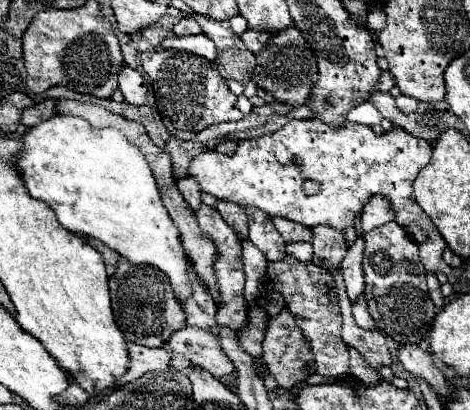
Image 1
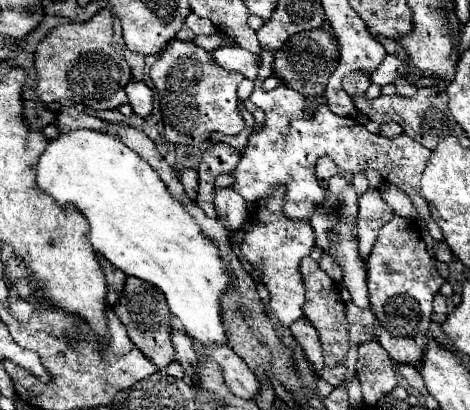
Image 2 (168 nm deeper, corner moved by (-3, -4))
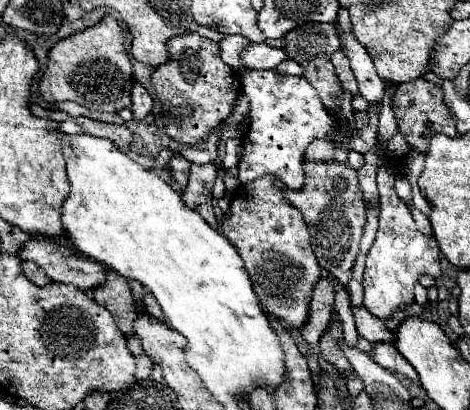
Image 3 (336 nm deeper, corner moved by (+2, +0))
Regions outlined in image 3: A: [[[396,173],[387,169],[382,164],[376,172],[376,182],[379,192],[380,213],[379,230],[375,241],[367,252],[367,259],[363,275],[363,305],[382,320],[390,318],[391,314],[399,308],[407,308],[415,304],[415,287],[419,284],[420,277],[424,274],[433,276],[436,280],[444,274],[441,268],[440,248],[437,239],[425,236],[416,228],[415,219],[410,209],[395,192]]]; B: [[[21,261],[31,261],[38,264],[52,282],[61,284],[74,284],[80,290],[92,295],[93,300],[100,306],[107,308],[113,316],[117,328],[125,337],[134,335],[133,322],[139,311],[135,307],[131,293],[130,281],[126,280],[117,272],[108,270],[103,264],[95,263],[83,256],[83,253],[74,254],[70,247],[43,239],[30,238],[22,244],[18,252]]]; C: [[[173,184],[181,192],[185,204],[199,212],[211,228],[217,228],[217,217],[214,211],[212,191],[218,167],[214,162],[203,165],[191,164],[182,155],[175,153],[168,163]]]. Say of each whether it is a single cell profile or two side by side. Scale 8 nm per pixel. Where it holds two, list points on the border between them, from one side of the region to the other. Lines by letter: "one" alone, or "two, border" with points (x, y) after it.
A: one
B: two, border (106, 269), (103, 281), (97, 284), (91, 290), (91, 293)
C: two, border (192, 164), (189, 168), (186, 187), (181, 192)

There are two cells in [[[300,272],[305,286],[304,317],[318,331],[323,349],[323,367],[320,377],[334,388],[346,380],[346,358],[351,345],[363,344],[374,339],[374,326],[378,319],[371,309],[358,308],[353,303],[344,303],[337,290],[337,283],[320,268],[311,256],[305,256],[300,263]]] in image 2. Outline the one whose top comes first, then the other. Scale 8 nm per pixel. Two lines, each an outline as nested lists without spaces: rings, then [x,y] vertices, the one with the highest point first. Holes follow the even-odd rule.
[[[305,256],[300,263],[300,272],[305,286],[304,317],[318,331],[323,349],[323,367],[320,377],[334,388],[342,386],[346,380],[346,358],[349,344],[349,322],[345,313],[345,303],[337,290],[337,283],[320,268],[311,256]]]
[[[345,303],[345,313],[349,322],[350,345],[375,340],[373,329],[379,323],[371,309],[361,309],[353,303]]]

